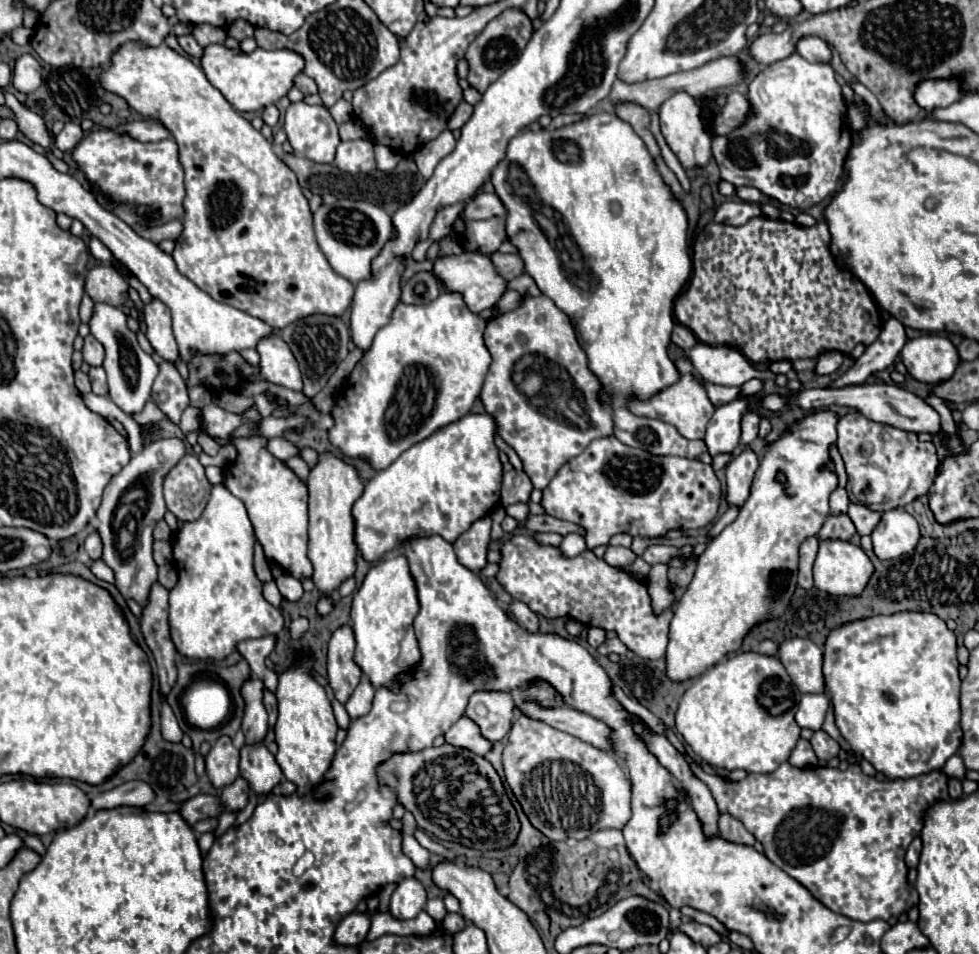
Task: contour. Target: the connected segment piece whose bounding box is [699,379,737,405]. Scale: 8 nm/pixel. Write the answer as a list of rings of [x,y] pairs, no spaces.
[[[699,379],[701,385],[705,387],[707,391],[707,397],[711,399],[713,405],[721,405],[721,403],[727,403],[729,399],[733,399],[733,395],[737,395],[737,389],[735,387],[723,387],[723,385],[713,385],[713,383],[707,383],[703,379]]]

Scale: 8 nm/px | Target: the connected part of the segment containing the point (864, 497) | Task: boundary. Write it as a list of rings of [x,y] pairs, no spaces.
[[[847,413],[837,421],[837,449],[847,471],[847,495],[851,503],[869,507],[871,511],[891,511],[905,507],[925,495],[937,473],[937,453],[931,441],[921,443],[915,433],[897,431],[881,423],[869,423],[863,415]]]

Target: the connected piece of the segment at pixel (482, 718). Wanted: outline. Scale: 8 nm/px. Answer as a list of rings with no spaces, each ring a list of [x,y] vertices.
[[[477,691],[469,699],[465,715],[481,727],[485,739],[495,743],[509,733],[513,709],[515,701],[509,691]]]

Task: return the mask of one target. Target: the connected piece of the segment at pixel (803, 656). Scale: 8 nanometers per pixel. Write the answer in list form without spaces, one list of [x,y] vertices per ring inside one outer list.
[[[789,639],[779,649],[779,659],[785,665],[789,677],[801,693],[823,693],[825,677],[823,677],[823,647],[817,647],[809,639]]]

